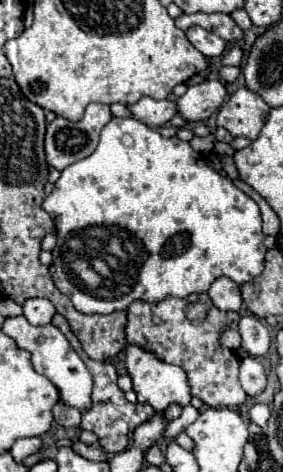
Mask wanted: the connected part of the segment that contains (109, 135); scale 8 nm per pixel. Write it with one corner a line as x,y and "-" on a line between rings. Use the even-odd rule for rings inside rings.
113,118
101,130
97,150
61,172
43,208
53,218
57,232
51,264
53,282
83,314
111,314
125,310
135,300
159,302
169,296
187,298
189,294
207,292
221,276
245,284
263,270
267,248
263,246
257,202
241,192
231,178
209,166
189,142
177,136
163,138
157,130
135,118
-
105,262
119,264
109,268

